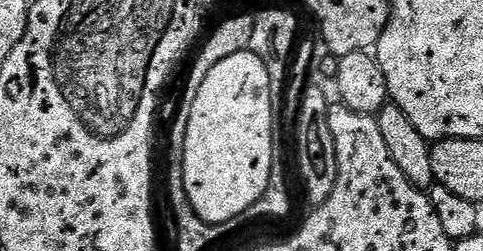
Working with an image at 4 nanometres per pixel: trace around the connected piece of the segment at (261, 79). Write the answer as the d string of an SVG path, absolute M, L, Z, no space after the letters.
M249 50L232 54L224 62L208 70L200 90L196 90L196 102L188 118L188 134L184 138L183 176L184 190L192 210L210 224L227 224L242 218L246 211L264 194L272 174L274 151L274 112L272 90L268 82L268 66Z

